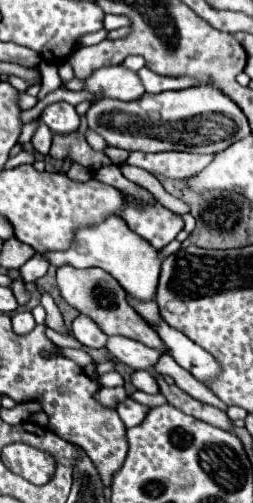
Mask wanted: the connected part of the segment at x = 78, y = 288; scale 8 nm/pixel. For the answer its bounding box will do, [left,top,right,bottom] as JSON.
[57,264,167,352]

